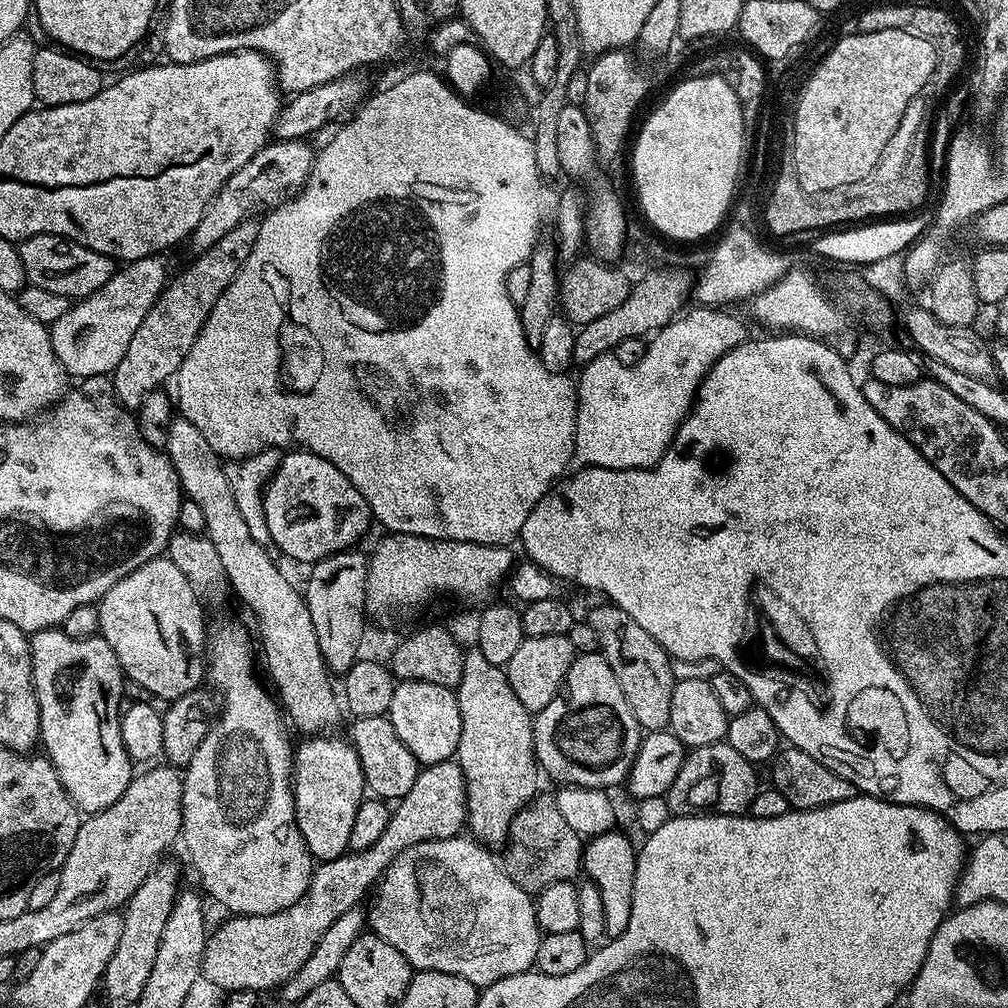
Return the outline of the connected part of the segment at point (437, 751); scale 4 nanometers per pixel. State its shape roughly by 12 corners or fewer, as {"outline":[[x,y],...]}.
{"outline":[[401,680],[386,715],[421,766],[455,757],[453,689]]}

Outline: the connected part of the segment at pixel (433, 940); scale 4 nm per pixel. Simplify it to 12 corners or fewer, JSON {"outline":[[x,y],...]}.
{"outline":[[467,835],[418,842],[366,924],[483,990],[535,965],[533,897]]}

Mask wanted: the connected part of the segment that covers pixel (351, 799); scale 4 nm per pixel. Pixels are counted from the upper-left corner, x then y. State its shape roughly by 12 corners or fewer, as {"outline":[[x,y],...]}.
{"outline":[[347,739],[295,745],[296,825],[317,861],[349,849],[366,796]]}

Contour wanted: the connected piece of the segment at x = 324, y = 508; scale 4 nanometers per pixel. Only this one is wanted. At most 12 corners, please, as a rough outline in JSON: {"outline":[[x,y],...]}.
{"outline":[[289,451],[264,490],[267,539],[305,566],[374,524],[354,482]]}

